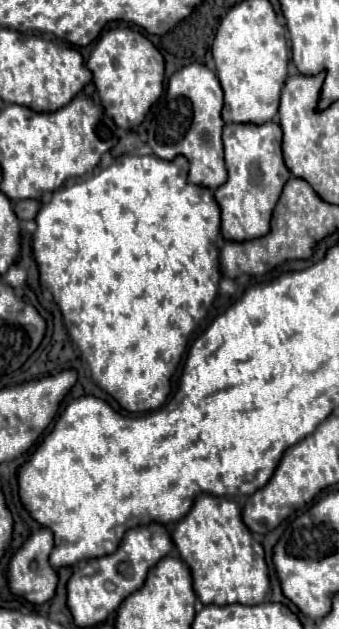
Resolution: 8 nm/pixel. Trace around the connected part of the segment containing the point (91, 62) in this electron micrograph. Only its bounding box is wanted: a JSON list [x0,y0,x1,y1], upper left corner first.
[86,28,164,130]

